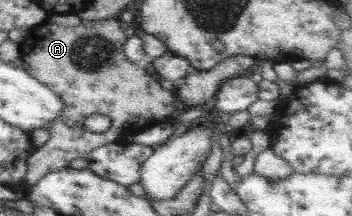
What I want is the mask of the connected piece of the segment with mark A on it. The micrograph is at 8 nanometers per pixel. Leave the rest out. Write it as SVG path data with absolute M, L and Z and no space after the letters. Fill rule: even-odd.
M111 17L105 20L83 21L79 26L73 26L73 28L52 24L47 20L45 23L35 26L29 32L22 46L24 70L45 86L51 87L53 92L57 93L65 103L65 110L61 112L61 116L57 116L53 125L43 129L51 134L49 141L43 146L35 148L33 154L29 155L25 186L31 187L33 184L37 184L42 176L68 167L71 160L83 157L89 151L99 148L103 144L118 142L129 136L139 134L139 132L149 129L163 120L174 118L181 110L181 104L177 101L174 90L163 88L161 79L172 80L176 83L185 79L192 71L189 60L168 51L164 56L152 60L151 66L154 70L149 73L126 58L123 46L129 36L125 29L126 25L119 20L119 17ZM91 114L107 116L111 120L111 127L101 135L91 133L84 126L85 119Z

